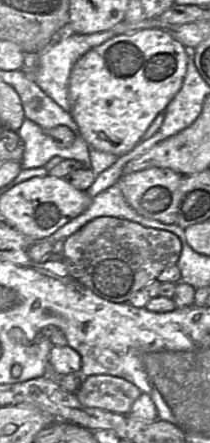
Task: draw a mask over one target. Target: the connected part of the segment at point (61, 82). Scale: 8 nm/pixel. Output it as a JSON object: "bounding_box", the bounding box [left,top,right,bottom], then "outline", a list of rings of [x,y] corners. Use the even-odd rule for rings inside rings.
{"bounding_box":[32,29,116,112],"outline":[[[112,29],[89,35],[80,35],[64,31],[39,54],[38,67],[32,79],[63,110],[69,112],[68,83],[73,65],[86,52],[115,36],[116,34],[114,34]]]}

